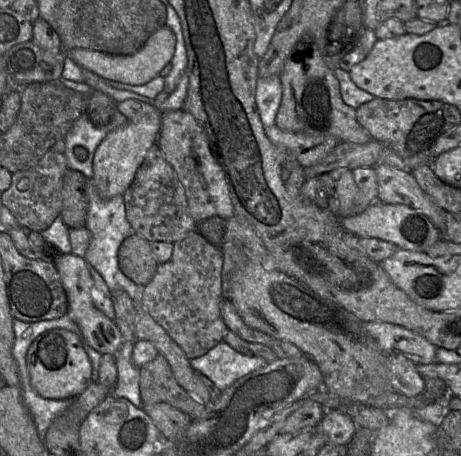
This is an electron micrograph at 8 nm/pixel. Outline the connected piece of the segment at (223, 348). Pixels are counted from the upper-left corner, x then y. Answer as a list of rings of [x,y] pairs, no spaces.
[[[220,342],[203,356],[189,362],[194,371],[208,377],[220,391],[225,390],[239,378],[268,364],[262,358],[238,353],[225,342]]]

